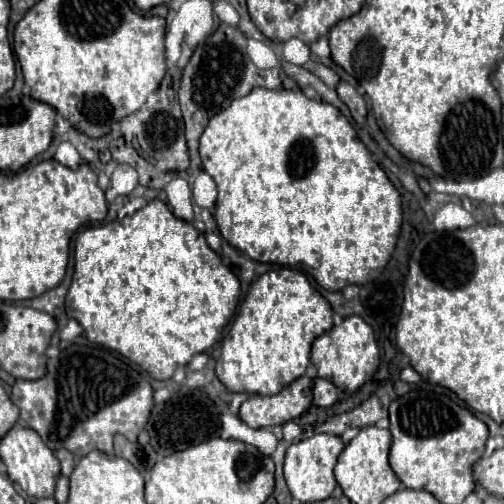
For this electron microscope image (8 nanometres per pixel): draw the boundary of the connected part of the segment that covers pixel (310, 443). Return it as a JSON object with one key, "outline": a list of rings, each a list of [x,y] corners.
{"outline":[[[316,434],[312,438],[292,444],[286,450],[286,460],[284,460],[284,478],[292,496],[300,502],[326,500],[336,488],[334,464],[342,450],[344,450],[344,442],[340,436],[334,436],[334,434]]]}

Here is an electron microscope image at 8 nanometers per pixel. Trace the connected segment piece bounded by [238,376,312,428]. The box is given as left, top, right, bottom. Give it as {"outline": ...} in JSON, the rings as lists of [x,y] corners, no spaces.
{"outline":[[[300,376],[274,396],[252,394],[240,406],[238,416],[250,428],[278,426],[304,414],[310,404],[312,404],[312,378]]]}

